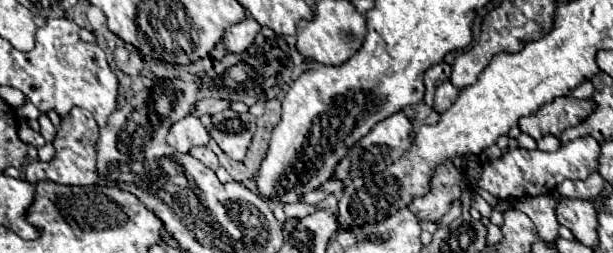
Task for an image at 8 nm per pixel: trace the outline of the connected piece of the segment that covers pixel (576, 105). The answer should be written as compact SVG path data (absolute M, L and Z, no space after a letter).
M559 98L539 108L539 112L521 118L519 128L521 132L529 134L535 140L539 140L545 134L561 136L563 130L571 126L579 126L595 108L597 108L597 102L591 98L587 100Z

